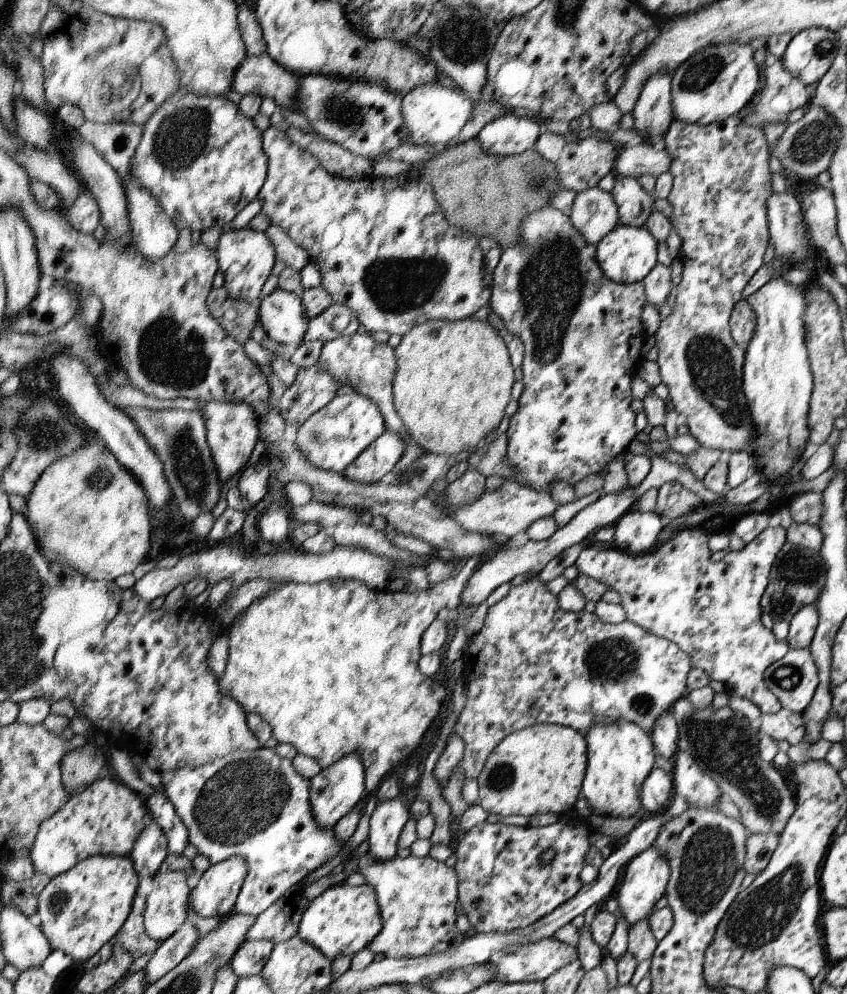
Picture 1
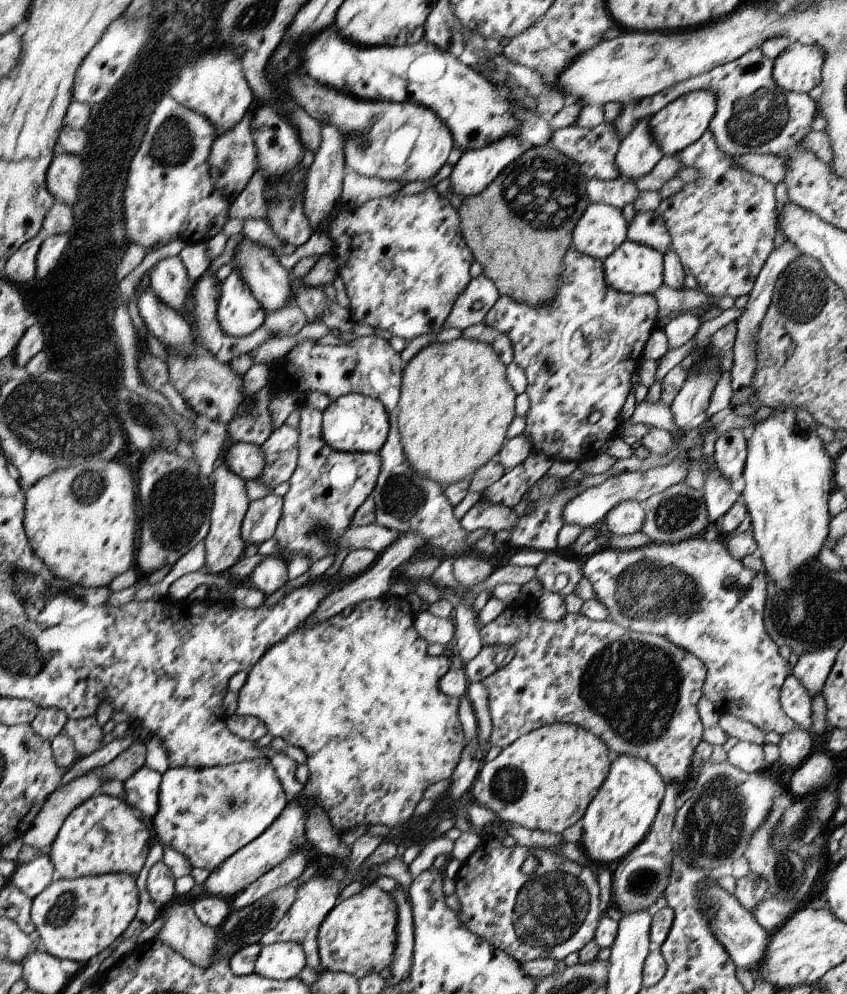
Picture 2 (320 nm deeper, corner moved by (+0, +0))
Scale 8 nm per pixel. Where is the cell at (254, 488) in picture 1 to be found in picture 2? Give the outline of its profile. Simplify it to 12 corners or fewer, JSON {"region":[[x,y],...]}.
{"region":[[232,443],[225,456],[245,481],[258,479],[265,465],[262,449]]}

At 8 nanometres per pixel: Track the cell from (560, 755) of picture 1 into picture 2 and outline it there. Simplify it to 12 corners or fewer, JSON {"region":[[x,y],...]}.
{"region":[[552,723],[483,762],[500,822],[560,835],[610,774],[595,733]]}

